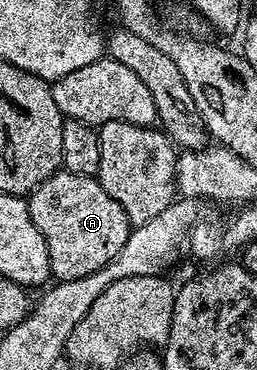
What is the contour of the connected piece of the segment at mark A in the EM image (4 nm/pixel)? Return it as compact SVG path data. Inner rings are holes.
M60 169L58 174L49 176L38 188L32 190L27 198L29 216L33 216L33 224L37 224L37 232L45 236L45 248L49 248L49 264L52 275L58 281L75 281L89 276L98 269L105 268L124 247L126 238L133 229L130 220L125 216L125 208L101 188L98 177L77 176Z

